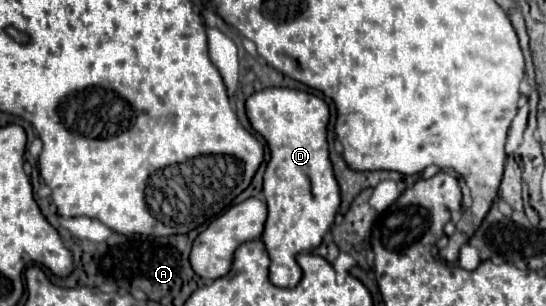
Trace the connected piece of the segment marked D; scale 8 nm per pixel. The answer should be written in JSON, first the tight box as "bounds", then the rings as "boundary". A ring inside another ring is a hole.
{"bounds":[246,88,340,288],"boundary":[[[266,88],[246,102],[252,128],[262,134],[270,148],[270,162],[264,174],[264,196],[268,220],[262,240],[270,254],[270,282],[280,288],[294,288],[302,280],[296,254],[322,244],[340,208],[340,186],[328,152],[330,106],[308,92],[290,88]]]}

